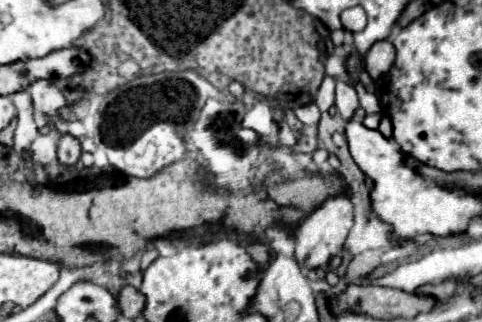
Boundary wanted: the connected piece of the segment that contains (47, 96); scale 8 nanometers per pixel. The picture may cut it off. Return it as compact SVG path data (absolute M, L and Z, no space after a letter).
M40 79L40 81L34 81L30 87L30 95L34 99L34 107L36 107L36 113L40 117L44 117L52 127L54 127L54 115L56 115L56 109L64 107L66 105L66 99L62 95L62 91L52 85L50 81L46 79Z

